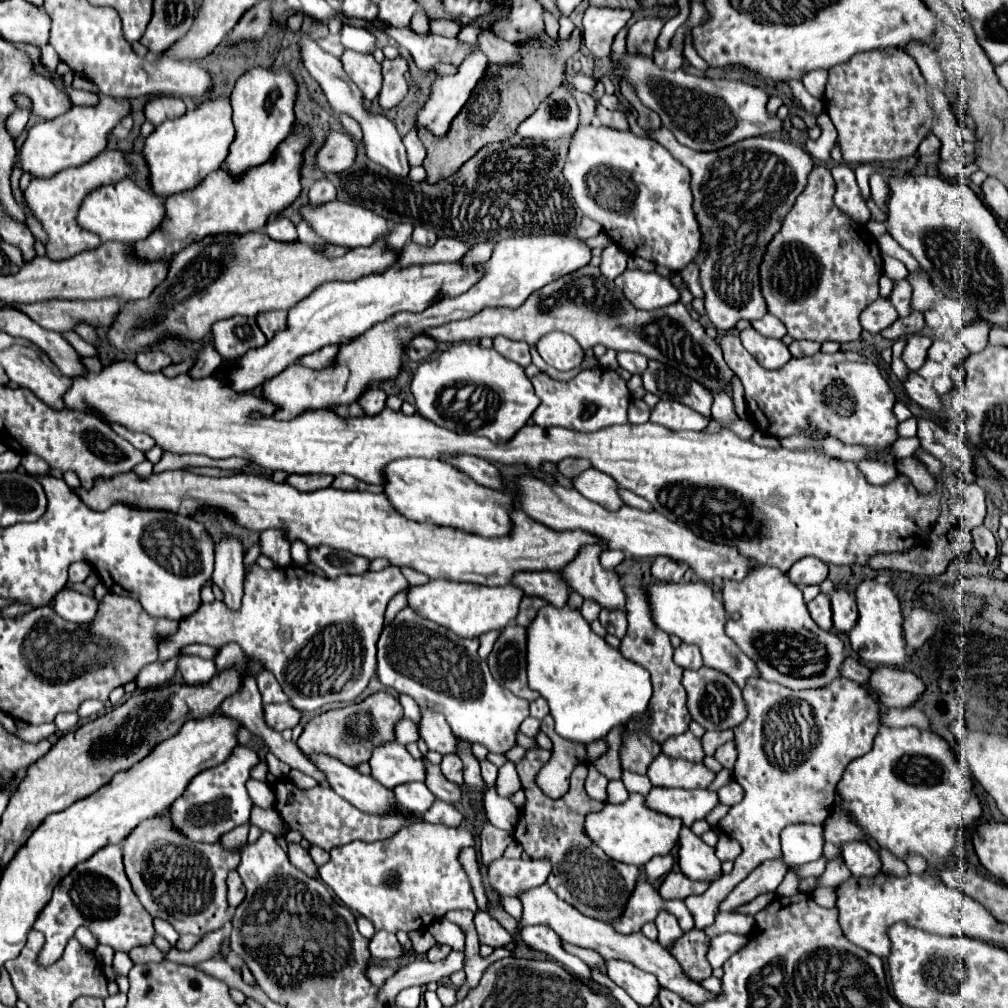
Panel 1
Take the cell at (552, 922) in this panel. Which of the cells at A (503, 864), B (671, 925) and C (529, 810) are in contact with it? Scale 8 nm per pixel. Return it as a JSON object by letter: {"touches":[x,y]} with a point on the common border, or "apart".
{"A":{"touches":[531,887]},"B":{"touches":[661,944]},"C":{"touches":[573,906]}}

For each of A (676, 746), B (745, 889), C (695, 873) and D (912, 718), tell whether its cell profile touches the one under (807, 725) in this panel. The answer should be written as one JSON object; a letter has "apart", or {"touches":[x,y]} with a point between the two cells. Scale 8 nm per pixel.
{"A":"apart","B":{"touches":[743,879]},"C":{"touches":[716,879]},"D":{"touches":[878,717]}}

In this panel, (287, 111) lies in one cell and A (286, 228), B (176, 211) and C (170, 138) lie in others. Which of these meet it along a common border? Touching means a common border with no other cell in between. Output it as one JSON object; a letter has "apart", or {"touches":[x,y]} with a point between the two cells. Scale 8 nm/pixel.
{"A":"apart","B":{"touches":[260,163]},"C":{"touches":[234,128]}}

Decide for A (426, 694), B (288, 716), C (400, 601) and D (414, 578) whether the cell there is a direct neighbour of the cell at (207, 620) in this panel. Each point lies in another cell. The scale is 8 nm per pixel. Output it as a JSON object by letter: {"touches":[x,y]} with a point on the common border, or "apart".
{"A":{"touches":[376,650]},"B":{"touches":[295,707]},"C":{"touches":[389,602]},"D":{"touches":[404,577]}}

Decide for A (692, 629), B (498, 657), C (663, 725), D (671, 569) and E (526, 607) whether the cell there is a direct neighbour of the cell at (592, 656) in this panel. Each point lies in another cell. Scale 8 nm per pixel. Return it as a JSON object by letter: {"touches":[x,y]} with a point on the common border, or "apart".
{"A":"apart","B":{"touches":[526,666]},"C":{"touches":[645,669]},"D":"apart","E":{"touches":[537,614]}}

